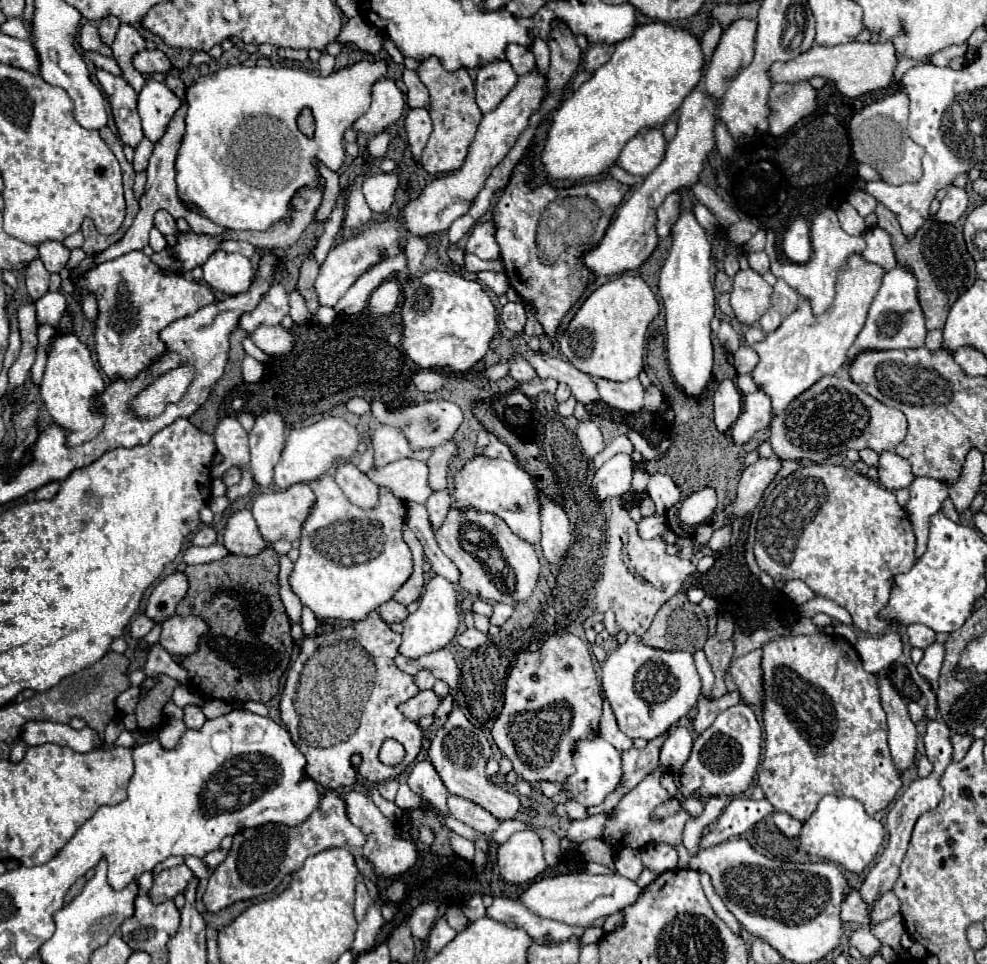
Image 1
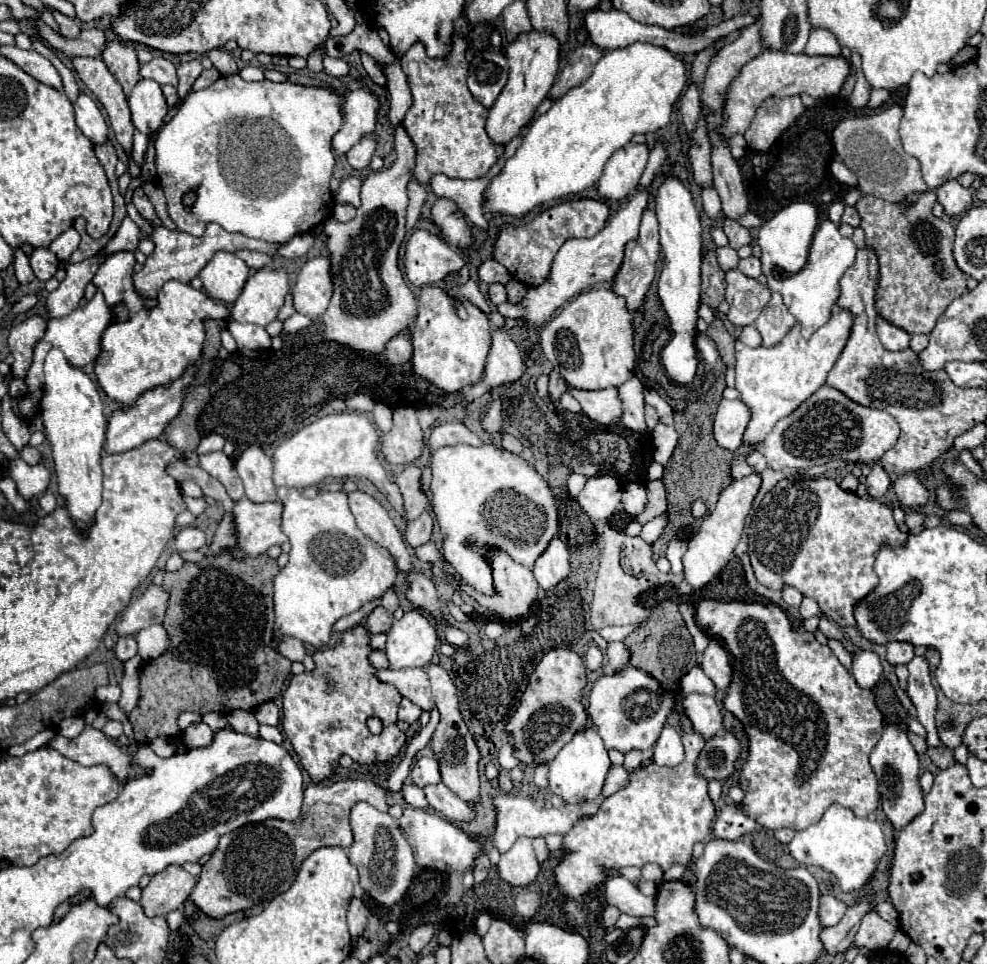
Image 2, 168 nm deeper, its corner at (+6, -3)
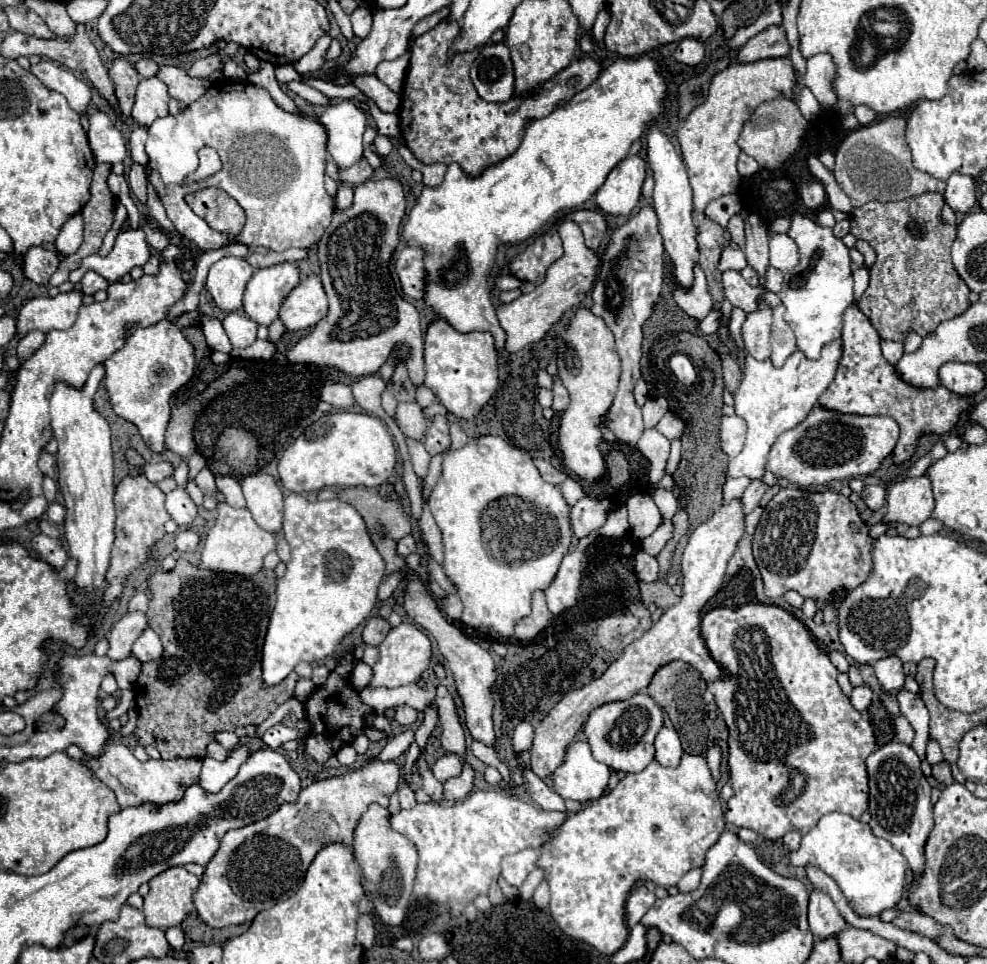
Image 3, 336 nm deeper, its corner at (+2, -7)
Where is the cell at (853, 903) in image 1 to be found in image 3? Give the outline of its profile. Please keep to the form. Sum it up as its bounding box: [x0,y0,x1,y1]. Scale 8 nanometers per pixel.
[808,889,848,939]

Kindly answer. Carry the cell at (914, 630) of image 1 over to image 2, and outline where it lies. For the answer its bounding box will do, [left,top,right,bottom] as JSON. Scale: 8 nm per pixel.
[886,643,914,667]

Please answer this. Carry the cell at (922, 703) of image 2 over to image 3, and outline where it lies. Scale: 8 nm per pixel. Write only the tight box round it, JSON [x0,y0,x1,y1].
[926,739,942,765]

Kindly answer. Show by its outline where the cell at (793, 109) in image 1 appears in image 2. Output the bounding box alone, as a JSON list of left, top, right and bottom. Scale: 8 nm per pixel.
[744,97,804,151]

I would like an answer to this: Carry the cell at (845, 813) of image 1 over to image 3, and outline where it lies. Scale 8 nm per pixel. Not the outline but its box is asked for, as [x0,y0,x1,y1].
[790,813,906,917]

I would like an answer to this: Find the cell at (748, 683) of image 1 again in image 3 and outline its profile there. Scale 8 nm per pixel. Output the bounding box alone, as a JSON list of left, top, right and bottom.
[530,499,746,779]

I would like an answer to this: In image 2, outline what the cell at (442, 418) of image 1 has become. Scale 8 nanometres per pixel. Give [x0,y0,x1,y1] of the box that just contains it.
[346,393,374,413]

